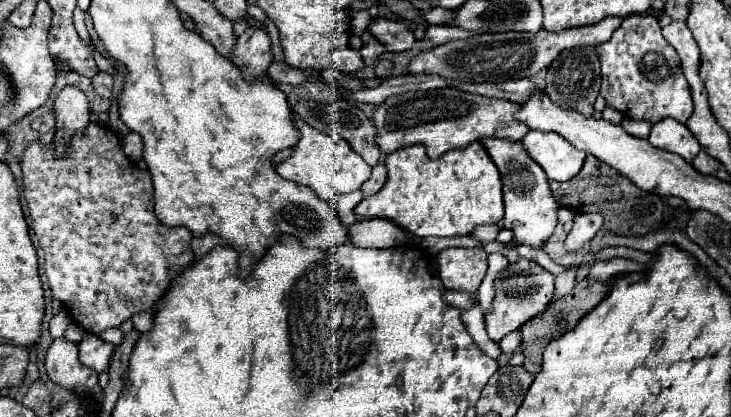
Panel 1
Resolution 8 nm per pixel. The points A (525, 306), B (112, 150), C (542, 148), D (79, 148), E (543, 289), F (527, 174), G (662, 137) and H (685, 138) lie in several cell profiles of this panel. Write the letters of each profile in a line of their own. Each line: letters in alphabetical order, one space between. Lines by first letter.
A E
B D
C
F
G H

